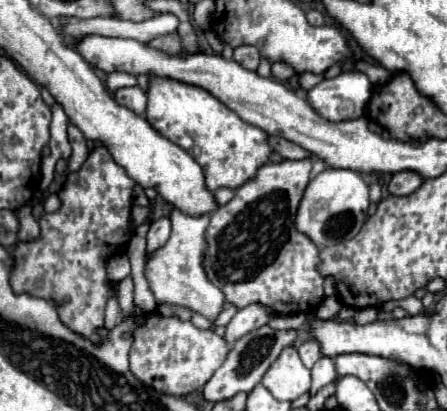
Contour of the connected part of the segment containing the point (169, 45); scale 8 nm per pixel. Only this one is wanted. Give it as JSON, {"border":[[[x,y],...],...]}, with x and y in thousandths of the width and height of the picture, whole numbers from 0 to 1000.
{"border":[[[380,80],[380,85],[367,85],[367,90],[349,90],[349,100],[336,100],[336,109],[349,109],[353,119],[367,119],[371,129],[398,129],[398,124],[407,124],[398,80]]]}

